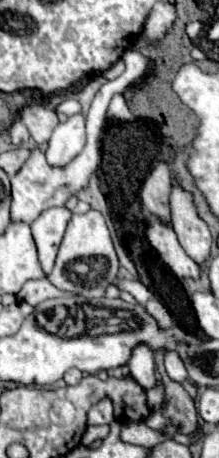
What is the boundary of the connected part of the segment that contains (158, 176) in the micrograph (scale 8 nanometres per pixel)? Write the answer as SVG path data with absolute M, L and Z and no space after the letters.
M165 162L157 164L149 178L141 188L141 200L145 208L163 224L171 224L171 208L169 208L169 192L171 192L171 174Z

